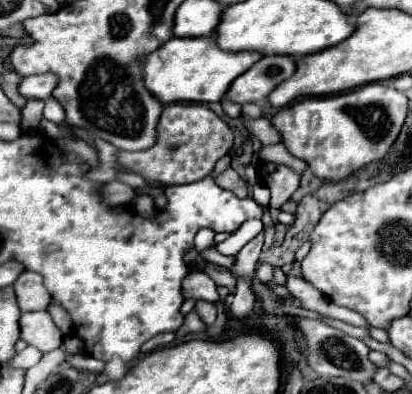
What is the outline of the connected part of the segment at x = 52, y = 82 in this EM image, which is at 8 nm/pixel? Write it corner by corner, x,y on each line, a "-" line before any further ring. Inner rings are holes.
32,75
24,77
18,85
18,93
26,99
48,99
52,95
52,89
56,87
56,79
50,75

